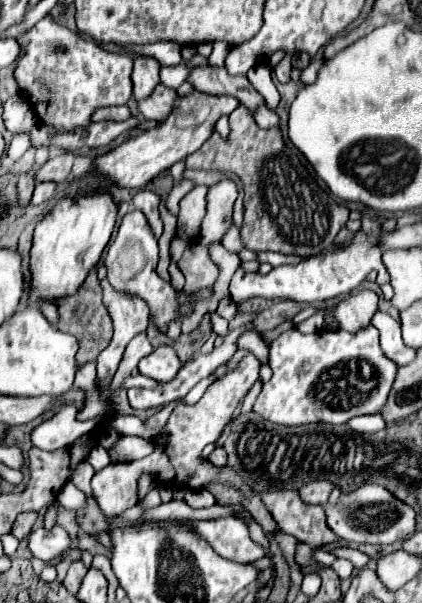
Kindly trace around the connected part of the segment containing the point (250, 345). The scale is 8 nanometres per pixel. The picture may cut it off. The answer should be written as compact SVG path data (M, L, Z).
M247 330L238 340L240 348L252 352L262 365L268 365L269 347L264 344L260 334L256 330Z

